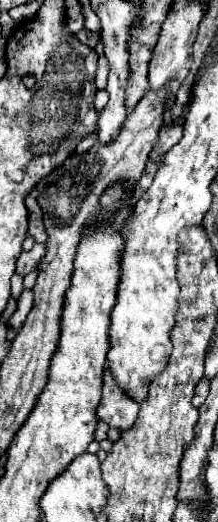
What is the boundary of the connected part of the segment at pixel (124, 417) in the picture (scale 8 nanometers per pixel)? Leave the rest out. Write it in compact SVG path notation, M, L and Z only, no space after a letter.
M108 369L104 371L104 385L102 385L102 399L96 409L98 419L108 423L110 427L130 429L138 417L138 403L134 399L128 399L120 387L116 387L116 379L108 375Z

